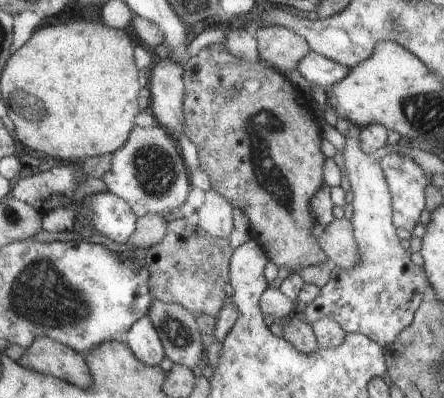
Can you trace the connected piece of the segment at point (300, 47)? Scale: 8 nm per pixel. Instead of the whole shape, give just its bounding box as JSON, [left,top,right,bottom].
[257,26,311,70]

